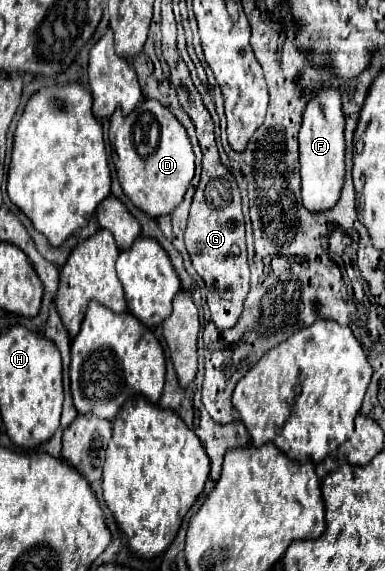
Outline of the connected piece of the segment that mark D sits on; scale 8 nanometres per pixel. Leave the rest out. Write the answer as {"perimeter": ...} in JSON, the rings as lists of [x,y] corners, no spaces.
{"perimeter":[[[142,99],[130,115],[112,115],[108,137],[118,155],[116,173],[120,185],[130,201],[154,219],[172,213],[194,177],[194,151],[186,129],[170,109],[156,99]]]}

